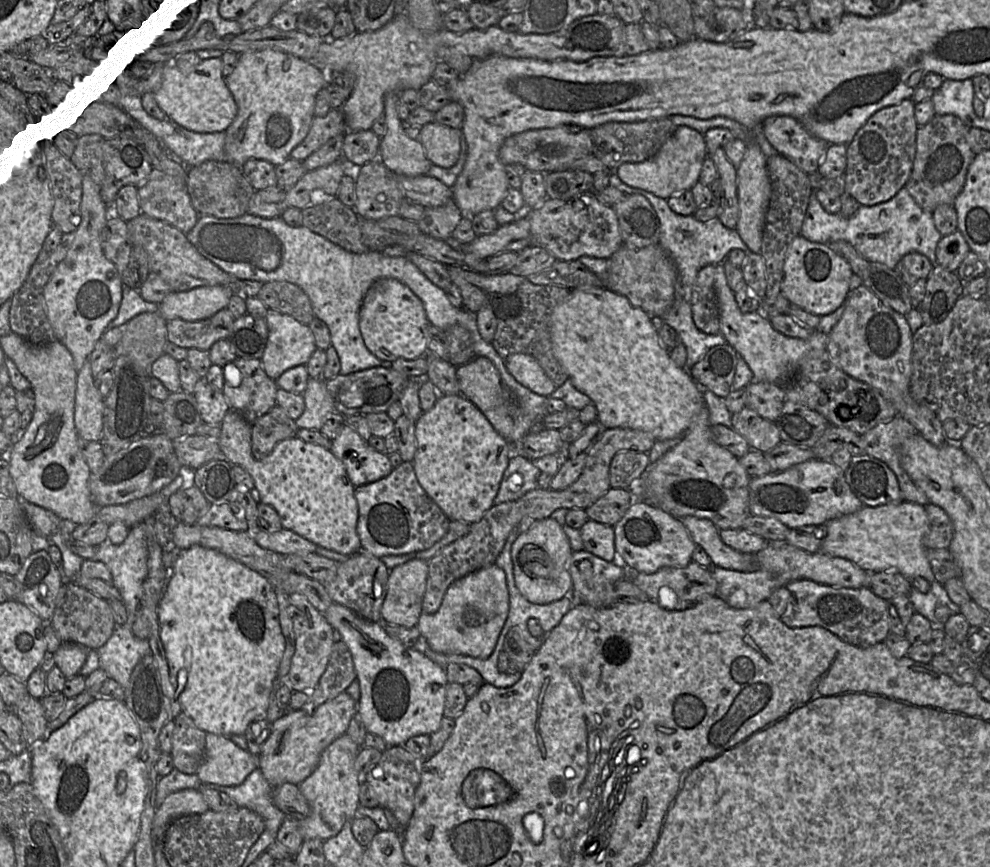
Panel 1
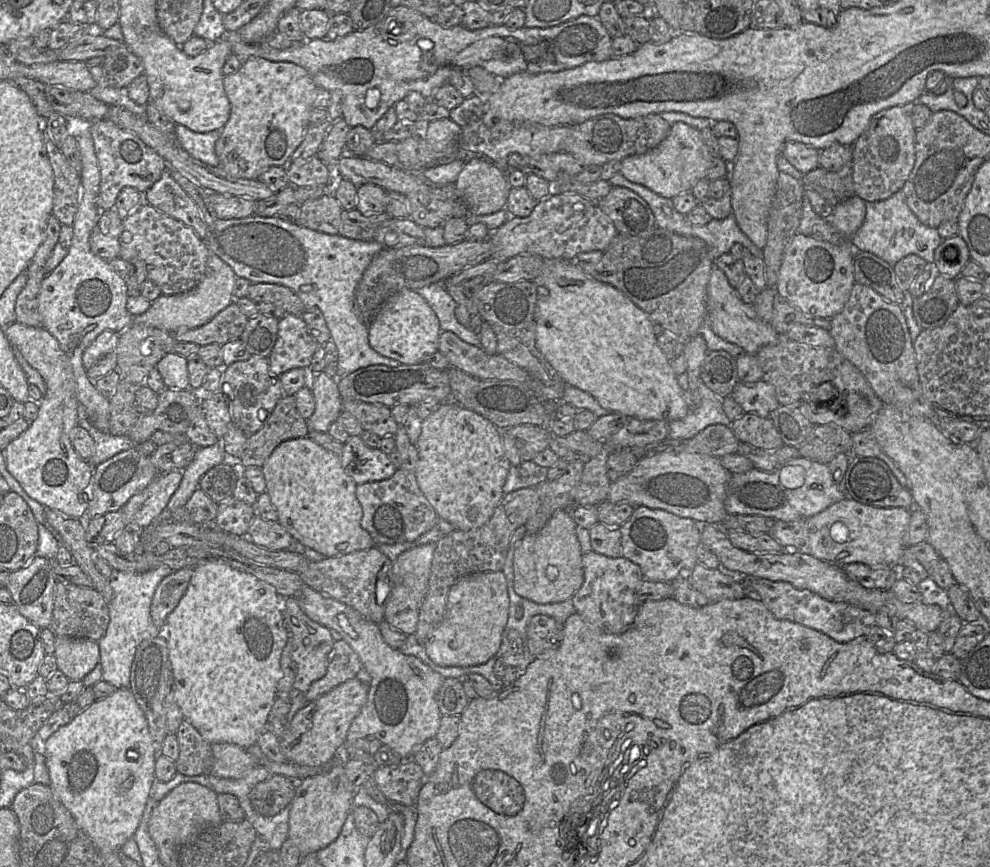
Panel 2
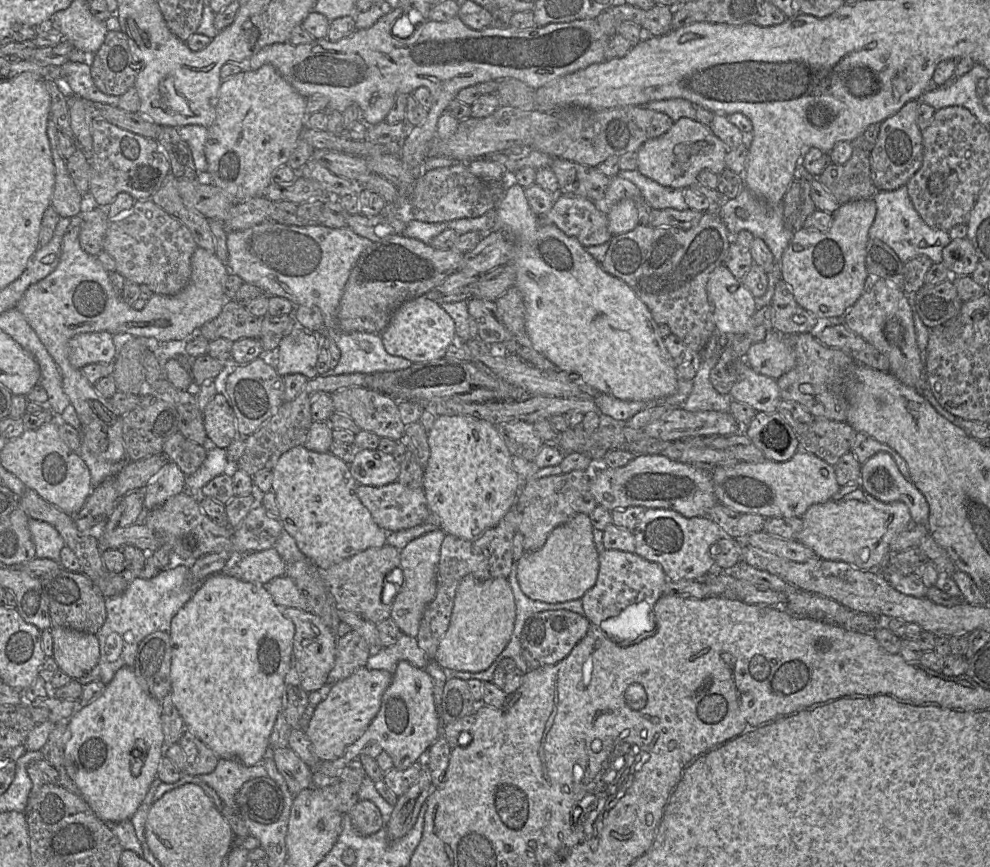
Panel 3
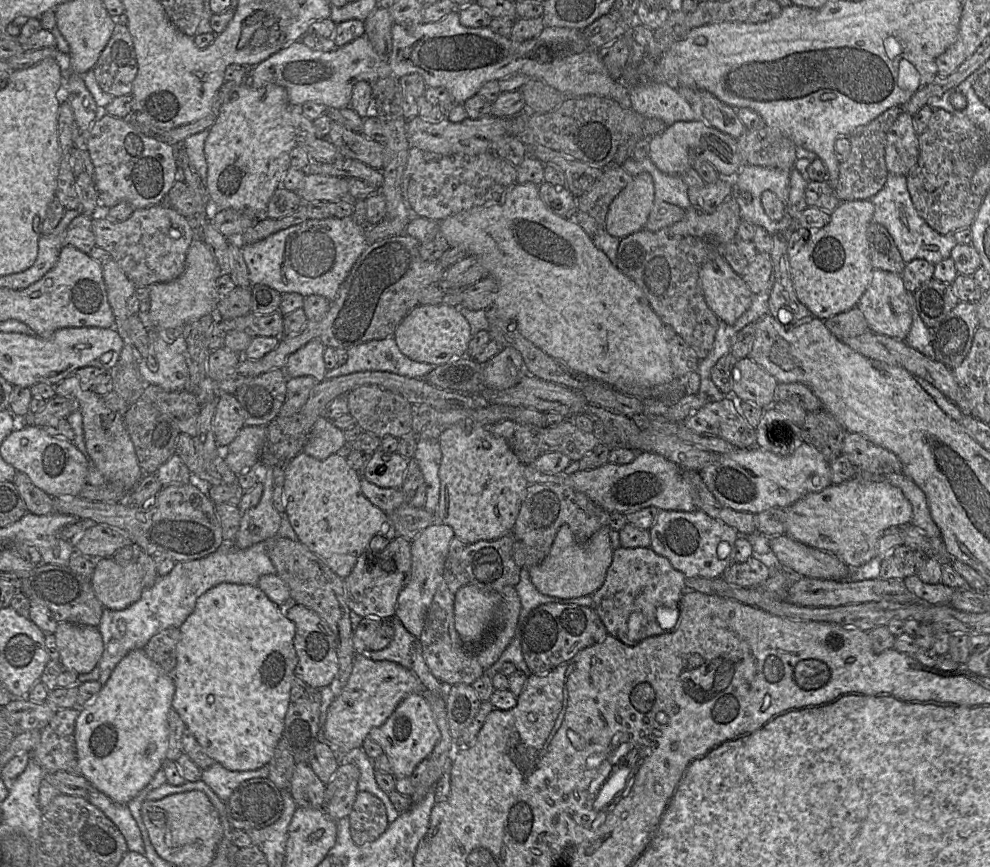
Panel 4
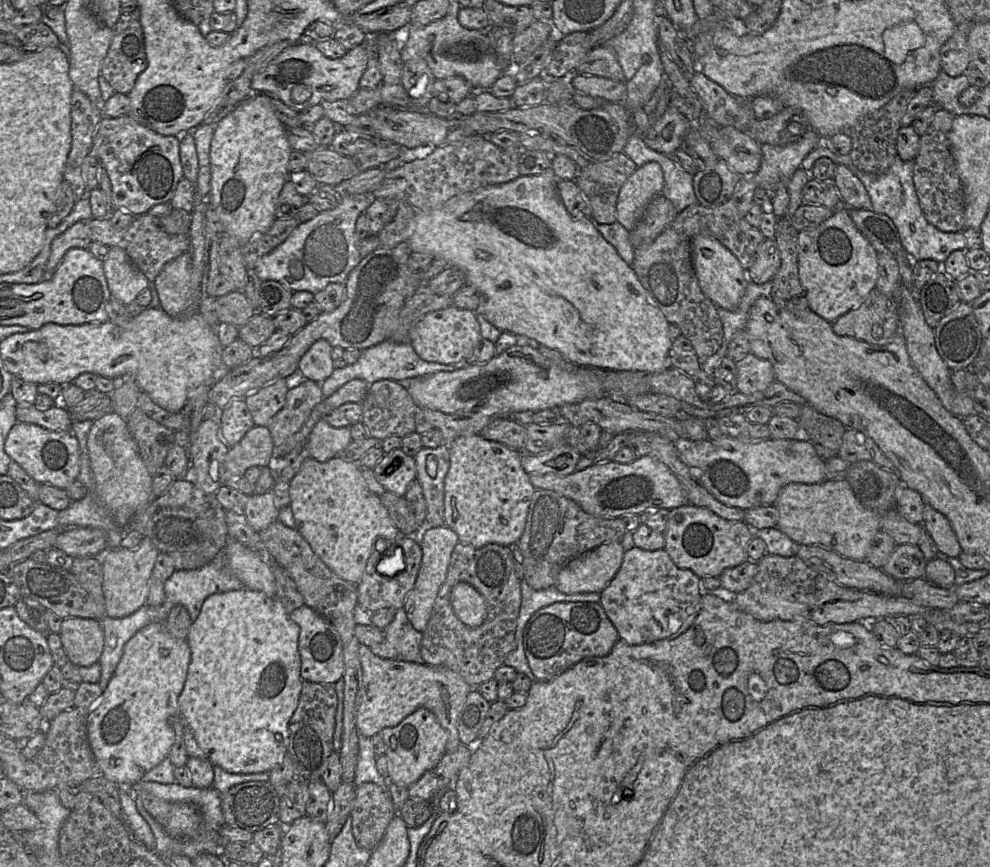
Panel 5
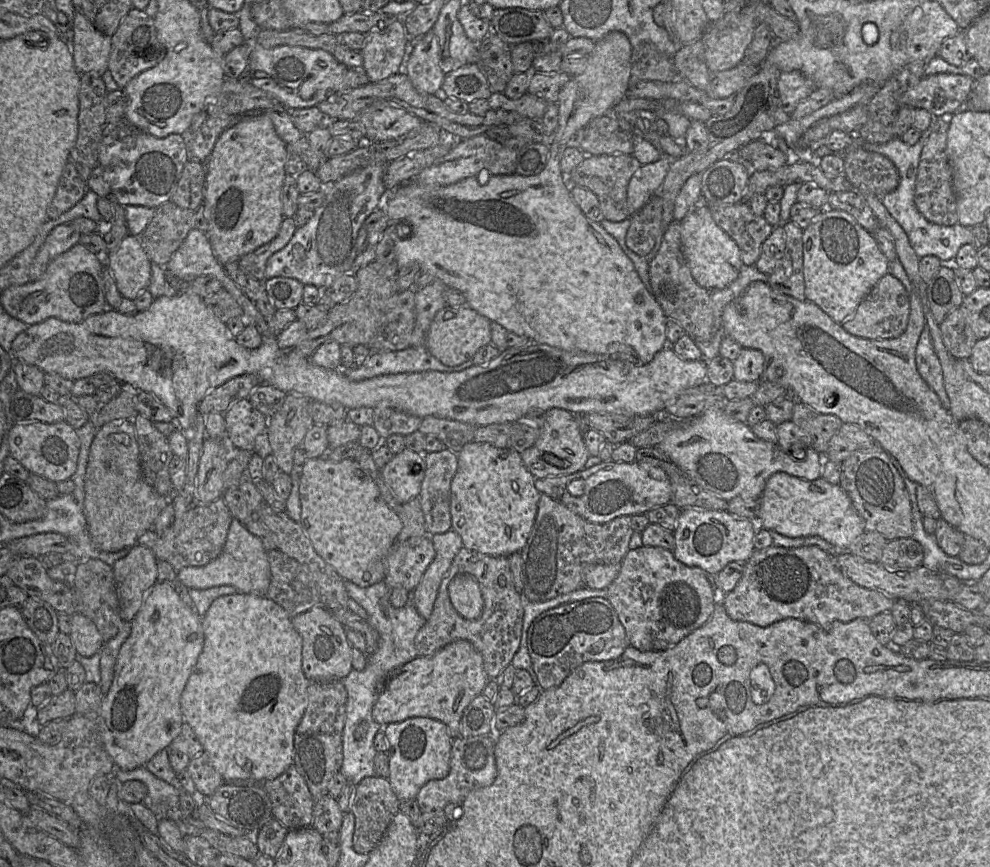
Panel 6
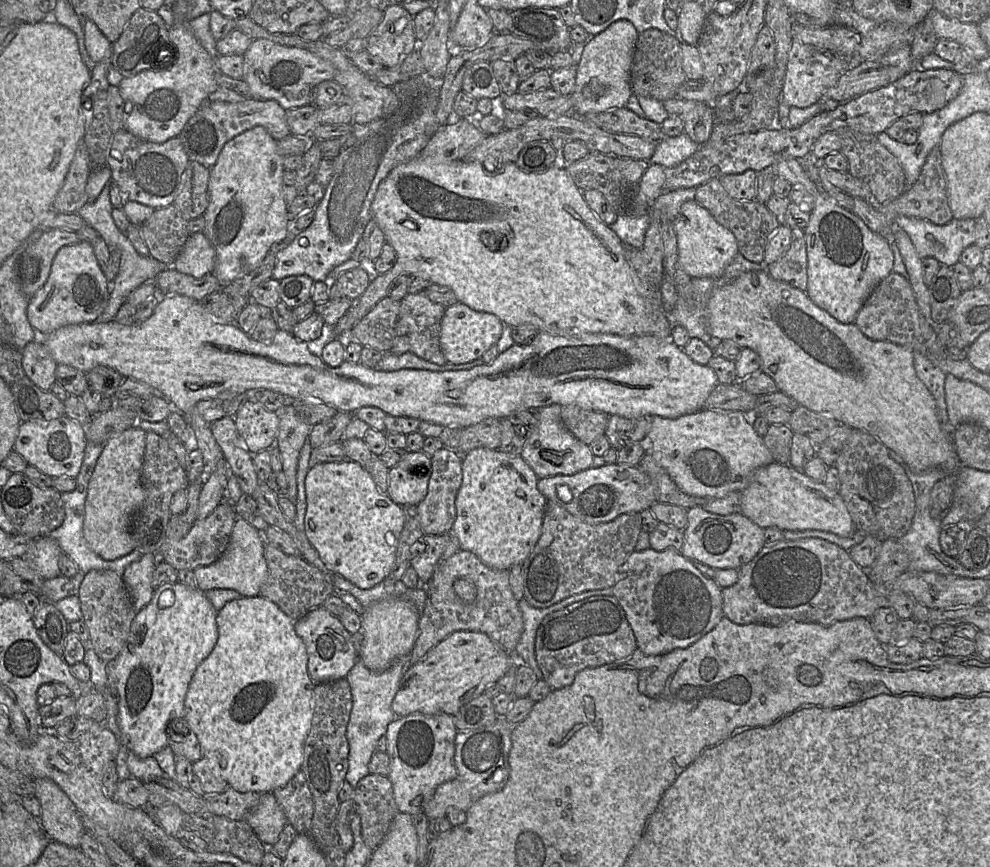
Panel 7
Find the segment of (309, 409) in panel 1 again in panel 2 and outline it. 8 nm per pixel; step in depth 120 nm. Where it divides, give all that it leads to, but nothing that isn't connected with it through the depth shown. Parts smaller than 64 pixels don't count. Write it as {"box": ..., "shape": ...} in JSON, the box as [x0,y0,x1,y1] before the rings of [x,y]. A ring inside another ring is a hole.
{"box":[307,372,342,433],"shape":[[[324,372],[309,374],[308,388],[315,399],[315,410],[307,419],[310,432],[328,433],[330,425],[342,412],[342,398],[338,389],[338,379]]]}

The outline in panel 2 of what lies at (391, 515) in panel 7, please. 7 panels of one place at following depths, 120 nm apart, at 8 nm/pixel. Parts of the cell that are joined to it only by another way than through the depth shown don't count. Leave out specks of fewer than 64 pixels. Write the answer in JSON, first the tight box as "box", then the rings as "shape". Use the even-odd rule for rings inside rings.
{"box":[260,437,376,557],"shape":[[[309,437],[296,438],[280,443],[260,468],[266,482],[265,492],[278,514],[278,523],[294,541],[325,557],[343,556],[376,546],[369,532],[361,526],[363,509],[356,497],[357,484],[345,472],[340,456],[324,449]]]}

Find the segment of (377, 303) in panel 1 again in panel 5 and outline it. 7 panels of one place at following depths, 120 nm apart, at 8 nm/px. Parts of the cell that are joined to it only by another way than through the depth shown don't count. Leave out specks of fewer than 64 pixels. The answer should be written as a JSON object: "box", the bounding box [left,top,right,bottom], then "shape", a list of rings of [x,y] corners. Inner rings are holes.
{"box":[409,305,481,365],"shape":[[[451,305],[445,309],[432,311],[421,318],[411,330],[409,342],[421,359],[452,365],[467,364],[467,359],[481,339],[476,314]]]}

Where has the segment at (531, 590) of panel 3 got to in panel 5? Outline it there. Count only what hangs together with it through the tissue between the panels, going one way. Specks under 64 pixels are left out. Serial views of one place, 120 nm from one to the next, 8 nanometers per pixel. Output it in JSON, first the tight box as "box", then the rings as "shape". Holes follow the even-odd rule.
{"box":[554,542,624,594],"shape":[[[620,542],[604,543],[563,567],[554,587],[564,594],[600,594],[619,571],[624,553]]]}

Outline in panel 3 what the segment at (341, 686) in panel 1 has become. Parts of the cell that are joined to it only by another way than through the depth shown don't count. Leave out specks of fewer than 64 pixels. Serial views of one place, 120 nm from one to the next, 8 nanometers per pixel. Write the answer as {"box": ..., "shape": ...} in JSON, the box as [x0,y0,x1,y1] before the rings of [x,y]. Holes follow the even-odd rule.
{"box":[326,631,371,685],"shape":[[[356,631],[337,638],[335,664],[327,677],[326,684],[333,685],[365,667],[371,655],[366,640]]]}

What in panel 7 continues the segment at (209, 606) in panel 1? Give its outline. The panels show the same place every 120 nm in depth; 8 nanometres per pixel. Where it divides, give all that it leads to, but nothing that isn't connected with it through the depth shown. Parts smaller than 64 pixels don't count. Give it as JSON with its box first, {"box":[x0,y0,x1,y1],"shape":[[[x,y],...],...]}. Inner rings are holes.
{"box":[185,596,315,792],"shape":[[[242,596],[227,602],[217,613],[218,639],[211,653],[199,664],[190,682],[185,698],[186,720],[197,735],[202,755],[210,760],[212,769],[225,779],[229,786],[240,792],[273,792],[285,786],[301,769],[304,742],[311,727],[312,699],[315,683],[307,670],[307,653],[304,642],[296,634],[294,620],[274,602],[262,596]]]}

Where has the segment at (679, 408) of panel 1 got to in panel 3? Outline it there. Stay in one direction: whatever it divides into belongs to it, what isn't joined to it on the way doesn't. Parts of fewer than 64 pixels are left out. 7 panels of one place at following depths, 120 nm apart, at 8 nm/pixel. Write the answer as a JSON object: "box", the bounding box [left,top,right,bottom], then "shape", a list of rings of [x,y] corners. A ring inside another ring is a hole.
{"box":[495,182,678,401],"shape":[[[508,182],[501,199],[495,207],[496,228],[507,233],[514,242],[514,256],[510,263],[516,272],[515,286],[523,296],[525,305],[525,327],[533,348],[549,359],[555,366],[570,375],[575,375],[586,385],[600,394],[606,394],[619,400],[627,401],[660,401],[676,393],[678,388],[678,374],[672,357],[670,356],[664,339],[659,334],[659,324],[655,322],[648,307],[639,299],[635,292],[621,279],[605,272],[583,247],[579,241],[566,235],[554,224],[546,223],[542,217],[530,208],[525,196],[525,188],[516,182]]]}

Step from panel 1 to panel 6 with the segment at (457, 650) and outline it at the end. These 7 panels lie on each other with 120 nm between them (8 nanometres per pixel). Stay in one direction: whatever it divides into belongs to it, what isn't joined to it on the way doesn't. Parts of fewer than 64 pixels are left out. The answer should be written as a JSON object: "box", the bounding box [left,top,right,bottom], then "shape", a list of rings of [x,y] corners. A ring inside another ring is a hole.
{"box":[448,574,484,620],"shape":[[[457,574],[448,586],[454,609],[465,619],[476,620],[483,611],[484,599],[476,578],[470,574]]]}

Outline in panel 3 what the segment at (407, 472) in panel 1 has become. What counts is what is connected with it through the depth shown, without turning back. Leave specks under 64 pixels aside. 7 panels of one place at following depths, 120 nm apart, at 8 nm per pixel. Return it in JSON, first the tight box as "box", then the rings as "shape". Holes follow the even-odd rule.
{"box":[357,481,430,533],"shape":[[[399,481],[384,486],[359,485],[357,495],[387,533],[421,525],[430,514],[424,490],[408,488]]]}

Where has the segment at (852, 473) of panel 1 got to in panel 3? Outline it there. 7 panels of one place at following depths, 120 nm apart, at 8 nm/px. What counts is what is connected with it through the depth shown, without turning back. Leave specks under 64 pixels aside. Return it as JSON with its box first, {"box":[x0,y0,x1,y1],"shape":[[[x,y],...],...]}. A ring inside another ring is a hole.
{"box":[859,452,929,524],"shape":[[[878,452],[860,466],[859,486],[881,502],[902,501],[916,523],[926,524],[929,505],[910,479],[899,471],[891,455]]]}

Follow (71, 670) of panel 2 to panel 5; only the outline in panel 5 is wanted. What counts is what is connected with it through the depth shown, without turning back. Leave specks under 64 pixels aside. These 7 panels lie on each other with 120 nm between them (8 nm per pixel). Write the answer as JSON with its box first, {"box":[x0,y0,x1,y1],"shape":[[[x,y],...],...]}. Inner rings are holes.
{"box":[60,617,105,667],"shape":[[[67,617],[62,621],[60,637],[72,663],[80,667],[99,661],[105,641],[101,619]]]}

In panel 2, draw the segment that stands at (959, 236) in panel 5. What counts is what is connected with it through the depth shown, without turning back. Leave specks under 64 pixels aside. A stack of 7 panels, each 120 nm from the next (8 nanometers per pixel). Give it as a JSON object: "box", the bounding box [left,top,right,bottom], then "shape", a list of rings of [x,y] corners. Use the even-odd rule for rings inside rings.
{"box":[851,189,942,266],"shape":[[[902,189],[885,200],[866,202],[866,215],[861,227],[851,237],[851,243],[860,251],[875,254],[894,266],[909,254],[916,254],[928,263],[934,263],[935,249],[942,242],[937,228],[924,225],[909,208]]]}

